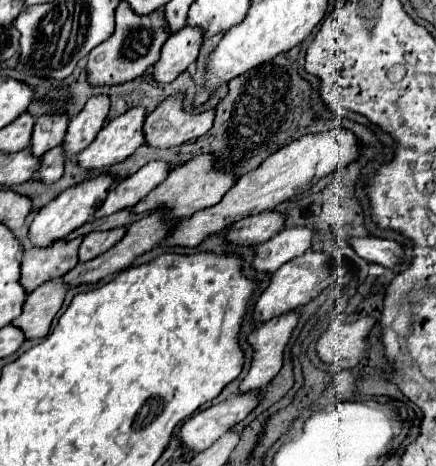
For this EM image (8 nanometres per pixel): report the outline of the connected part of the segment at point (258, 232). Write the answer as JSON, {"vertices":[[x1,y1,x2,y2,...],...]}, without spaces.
{"vertices":[[264,210,260,214,254,214,254,216,248,216,240,222,236,222,230,228,228,238,242,244,242,246,260,244,260,242,266,242,276,232,280,232,284,222,286,222,286,216,282,212]]}

